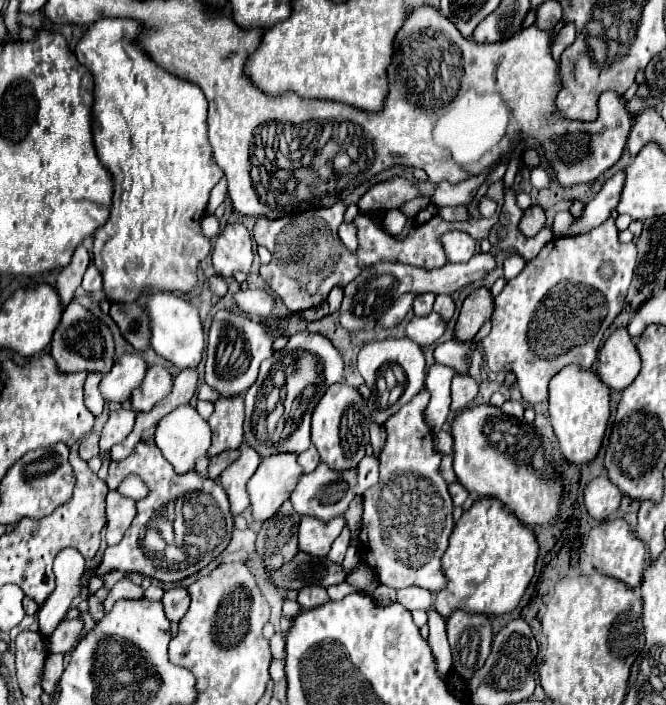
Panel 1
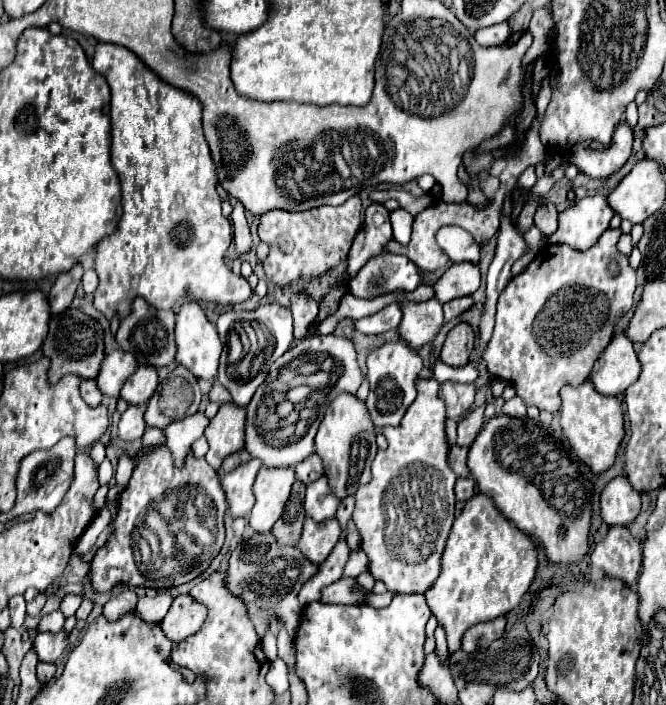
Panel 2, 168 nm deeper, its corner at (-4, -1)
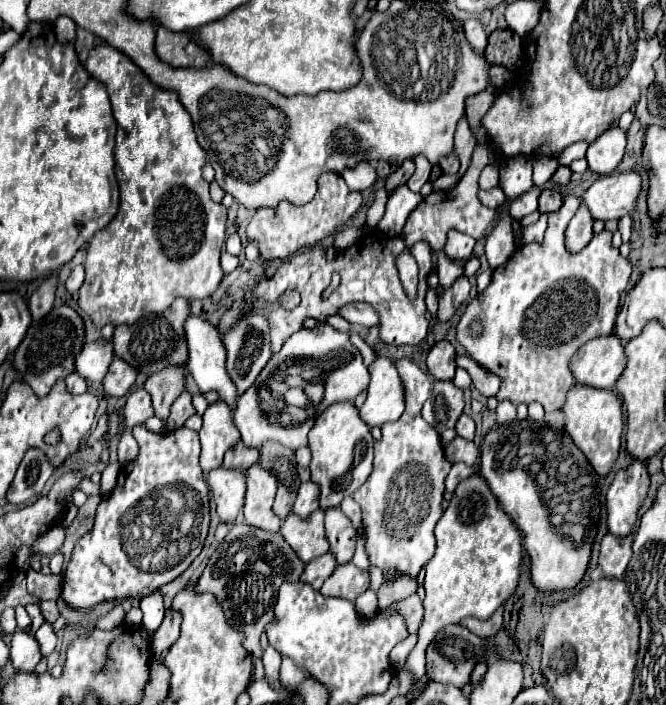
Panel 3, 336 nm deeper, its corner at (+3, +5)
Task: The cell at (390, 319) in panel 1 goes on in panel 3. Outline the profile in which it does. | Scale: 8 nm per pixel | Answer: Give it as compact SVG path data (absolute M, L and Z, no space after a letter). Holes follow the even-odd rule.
M350 303L350 305L340 309L340 315L348 323L356 323L356 325L374 327L374 325L380 323L380 317L378 317L376 309L372 305L366 305L366 303Z

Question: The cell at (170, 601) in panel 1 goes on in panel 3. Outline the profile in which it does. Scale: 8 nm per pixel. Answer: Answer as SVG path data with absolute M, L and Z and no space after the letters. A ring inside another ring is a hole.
M172 607L166 609L164 621L162 621L162 625L156 629L156 633L152 637L152 655L154 657L160 657L162 651L166 651L178 639L180 621L182 621L182 615L178 611L174 611Z

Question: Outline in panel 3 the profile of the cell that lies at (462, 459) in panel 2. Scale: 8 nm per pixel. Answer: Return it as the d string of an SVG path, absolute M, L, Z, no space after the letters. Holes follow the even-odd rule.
M454 437L450 443L444 445L444 453L446 453L446 459L450 463L466 463L466 465L474 465L478 461L478 447L472 443L472 441L466 441L462 437Z

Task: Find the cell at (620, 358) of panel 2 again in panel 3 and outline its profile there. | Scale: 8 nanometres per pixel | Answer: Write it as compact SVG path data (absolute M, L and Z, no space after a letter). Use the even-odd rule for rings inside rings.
M616 335L592 339L578 349L570 361L576 383L596 389L614 389L626 367L624 345Z

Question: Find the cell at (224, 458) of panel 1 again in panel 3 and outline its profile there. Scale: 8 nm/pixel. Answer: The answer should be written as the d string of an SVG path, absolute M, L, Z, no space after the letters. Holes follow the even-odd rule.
M238 441L224 455L224 467L230 467L230 469L234 469L234 467L236 469L248 469L254 461L258 461L258 451L246 447L242 441Z

